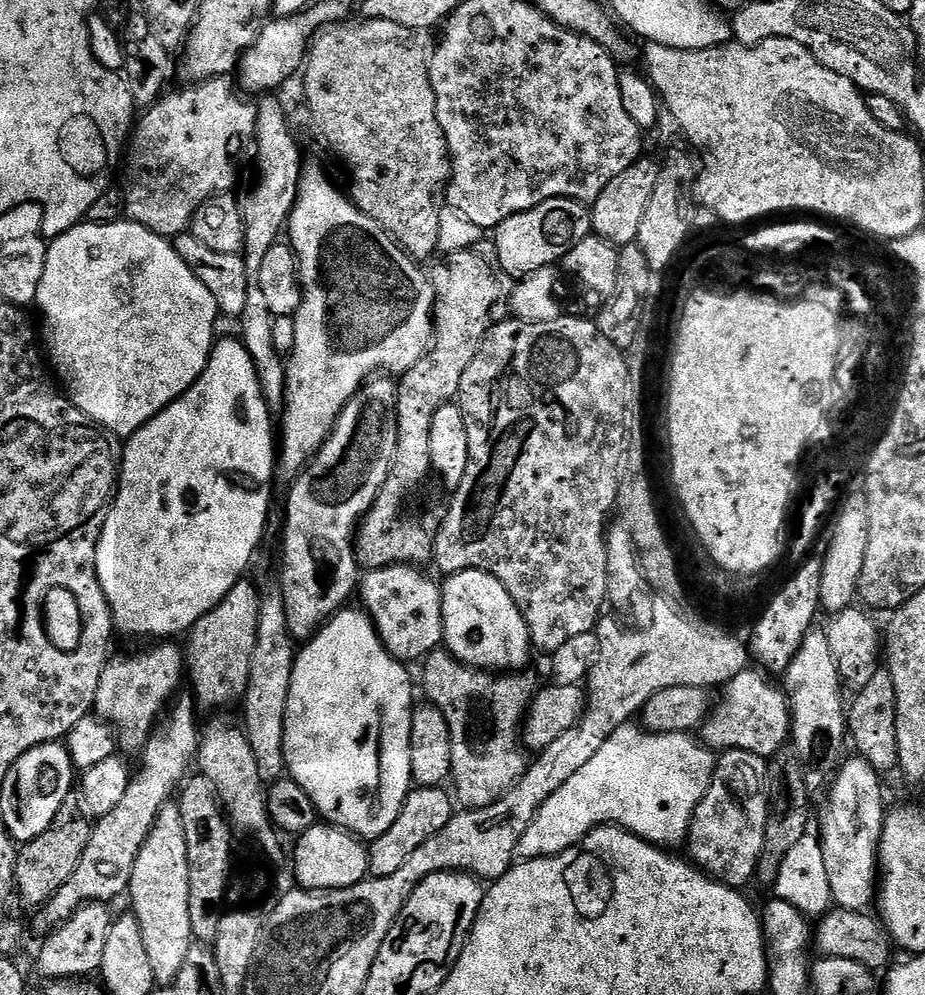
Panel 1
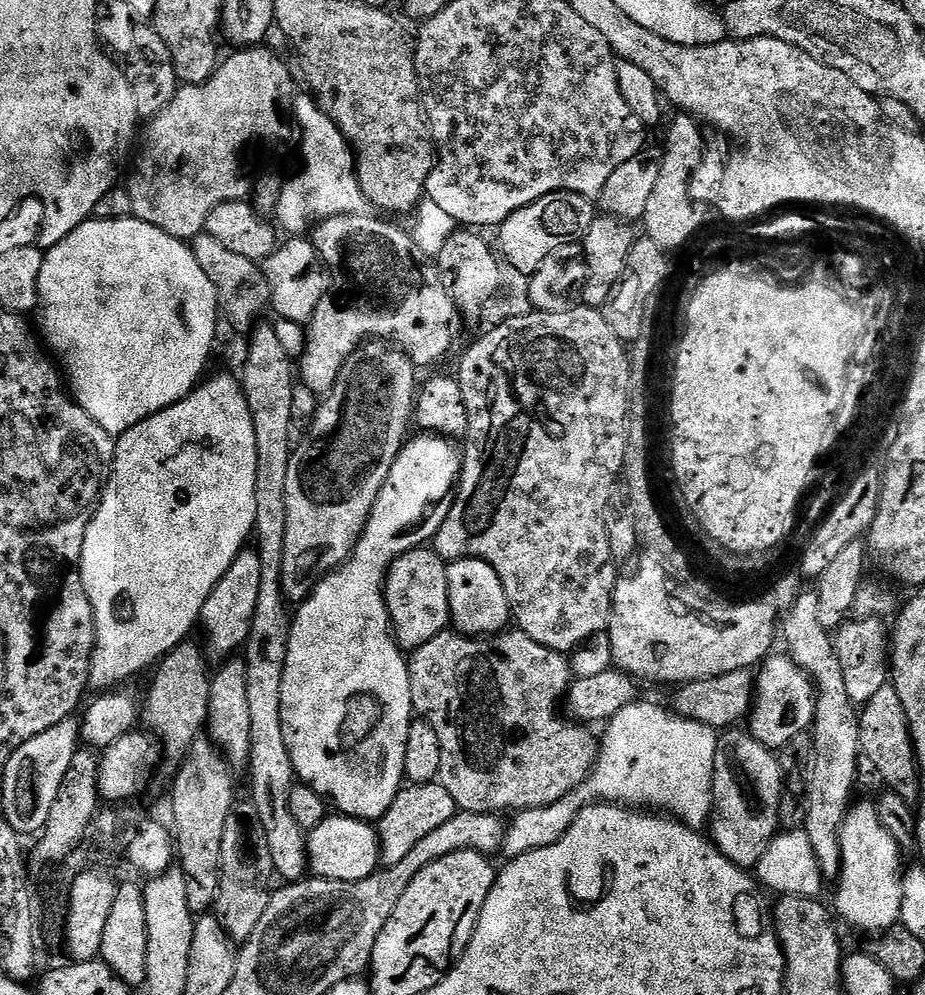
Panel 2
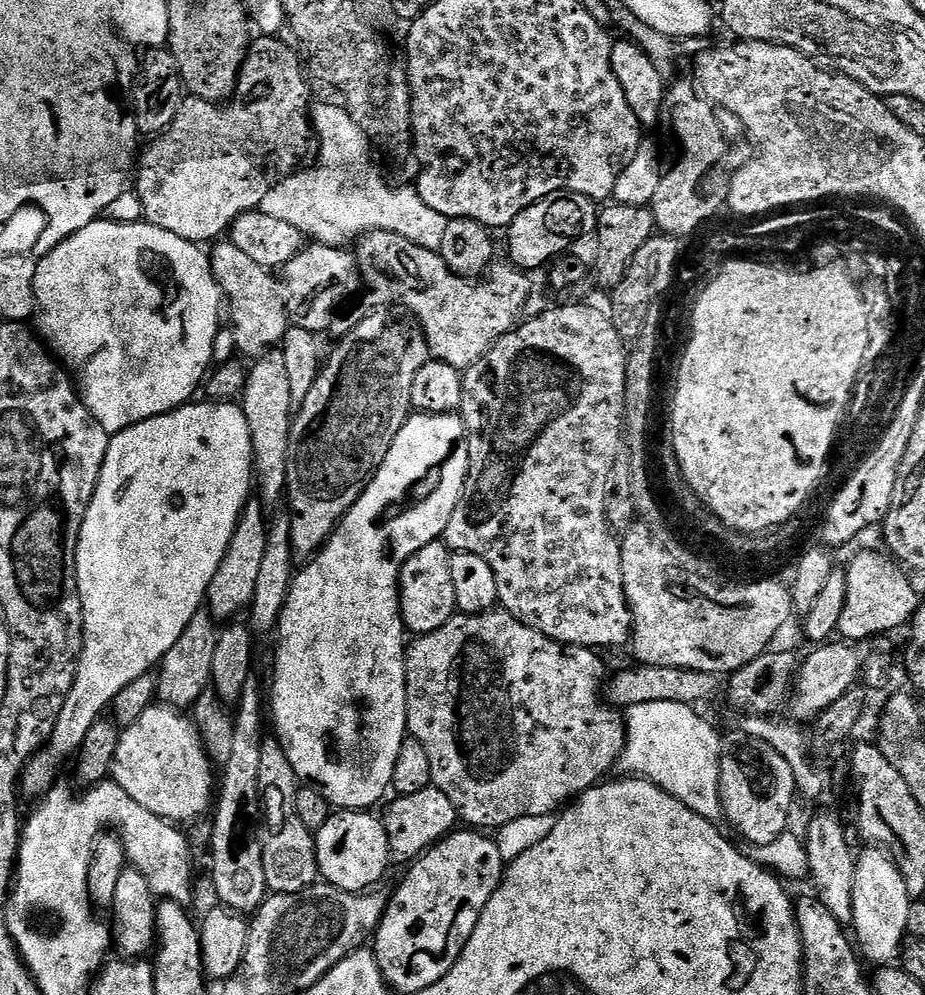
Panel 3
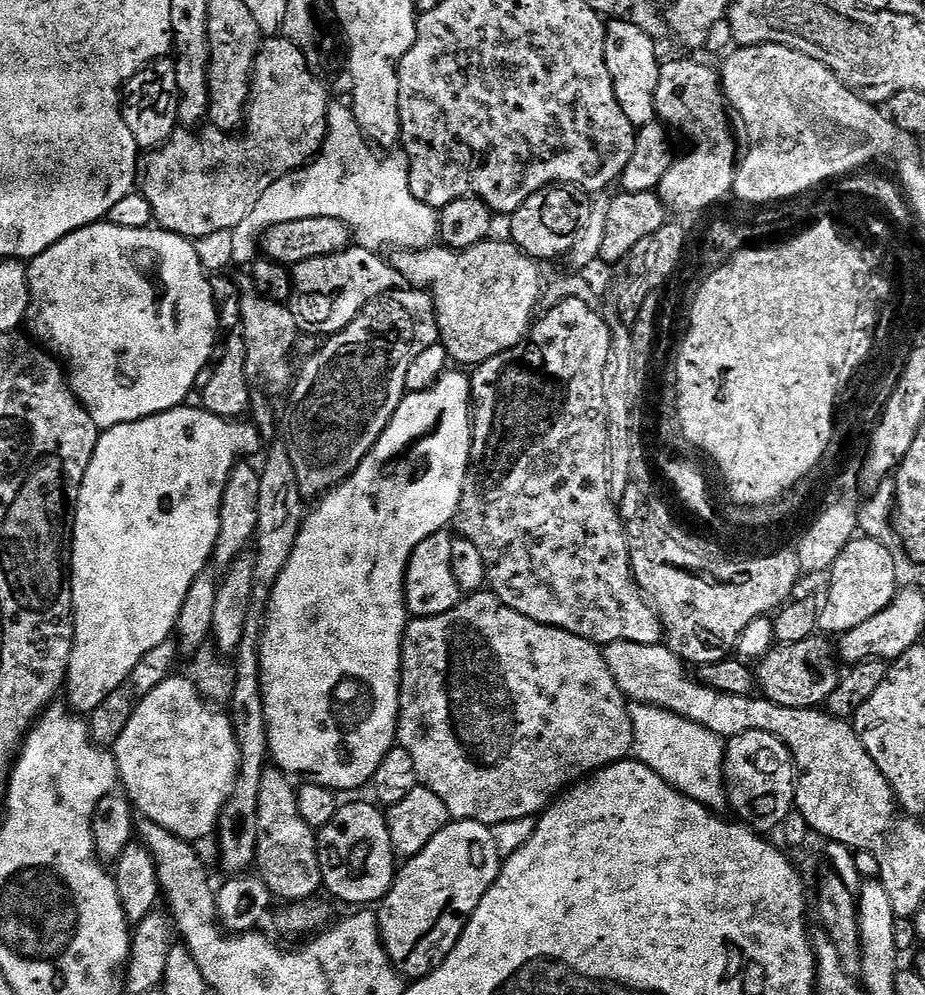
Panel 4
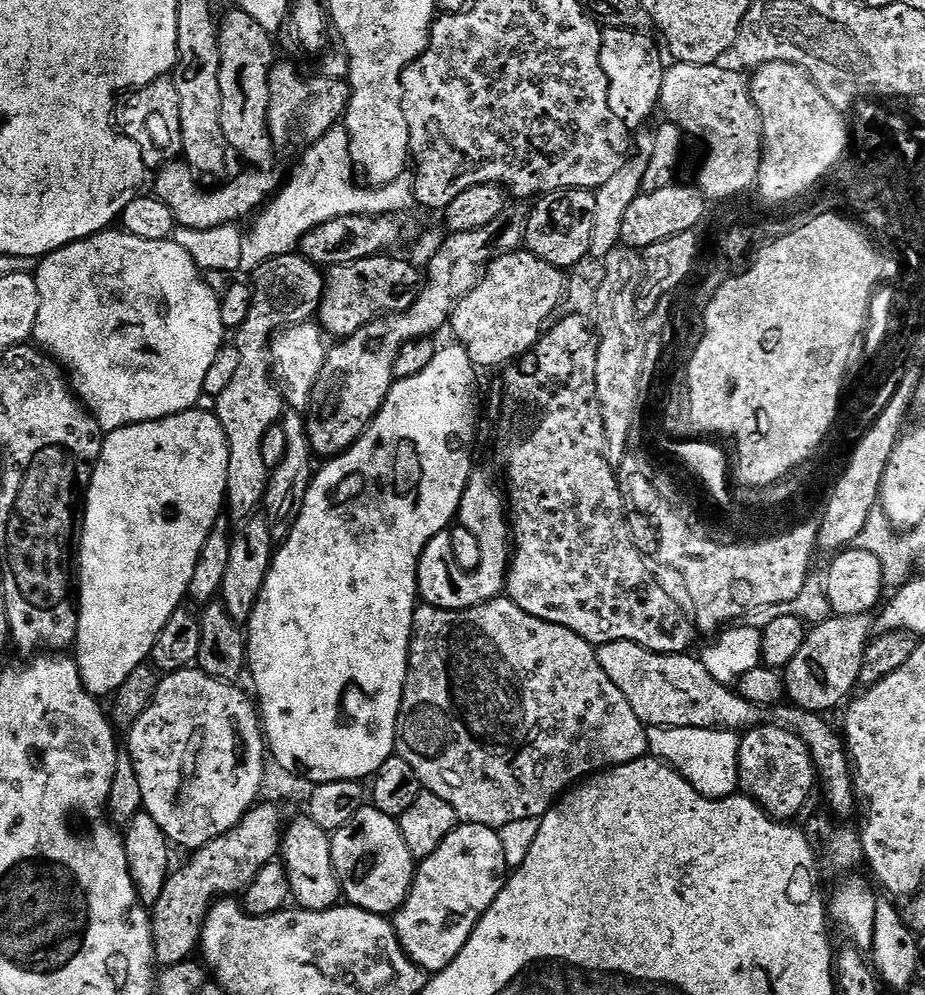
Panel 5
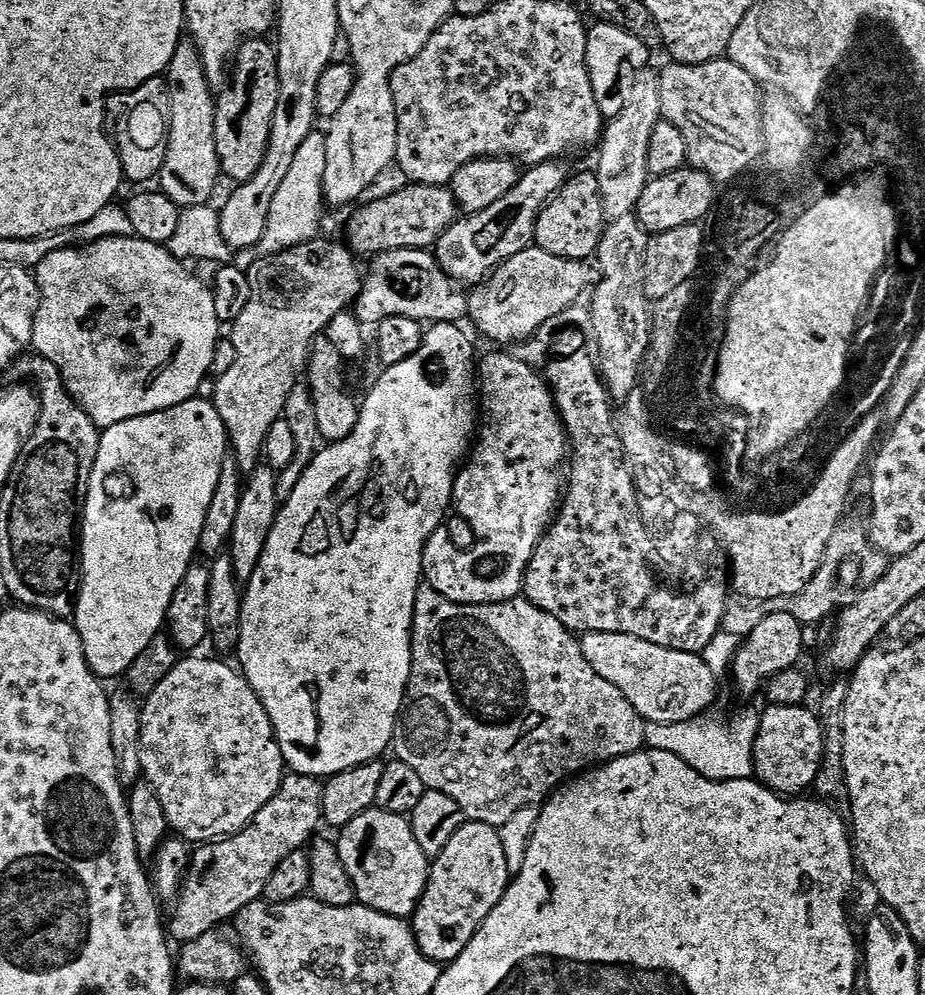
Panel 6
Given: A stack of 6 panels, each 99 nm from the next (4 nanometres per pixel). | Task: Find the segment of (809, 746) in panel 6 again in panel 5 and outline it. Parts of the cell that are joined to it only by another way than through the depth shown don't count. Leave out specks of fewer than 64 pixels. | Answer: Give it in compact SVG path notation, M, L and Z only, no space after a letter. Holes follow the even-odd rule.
M771 722L763 726L757 726L755 728L747 729L747 731L745 731L743 735L741 735L740 757L738 758L738 766L740 767L740 788L742 789L743 795L751 796L752 799L755 800L756 803L759 804L760 807L763 808L764 811L767 812L773 820L782 820L788 822L791 821L793 818L796 818L792 816L798 815L799 812L803 810L804 803L806 803L808 800L808 795L811 794L812 788L814 792L814 785L817 783L816 767L812 765L812 755L810 754L810 750L807 748L807 746L802 742L802 738L800 736L797 736L791 728L786 728Z

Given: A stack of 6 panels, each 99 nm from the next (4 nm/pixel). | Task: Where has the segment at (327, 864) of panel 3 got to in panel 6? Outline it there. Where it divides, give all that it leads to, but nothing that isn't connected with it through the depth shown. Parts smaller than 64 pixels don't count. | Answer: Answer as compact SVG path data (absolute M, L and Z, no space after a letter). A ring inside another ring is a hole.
M373 810L358 814L354 822L339 829L338 847L342 866L354 882L359 903L382 914L411 917L428 885L430 858L418 846L411 823L398 814Z

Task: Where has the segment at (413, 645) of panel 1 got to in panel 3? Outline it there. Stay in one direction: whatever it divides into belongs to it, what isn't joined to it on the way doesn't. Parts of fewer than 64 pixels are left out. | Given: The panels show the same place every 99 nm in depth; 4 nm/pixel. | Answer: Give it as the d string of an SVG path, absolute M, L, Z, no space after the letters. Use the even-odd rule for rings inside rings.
M437 542L422 546L404 563L400 571L400 616L405 629L413 637L425 636L438 626L446 626L450 618L457 615L456 595L454 594L454 574L450 570L453 553L447 544Z

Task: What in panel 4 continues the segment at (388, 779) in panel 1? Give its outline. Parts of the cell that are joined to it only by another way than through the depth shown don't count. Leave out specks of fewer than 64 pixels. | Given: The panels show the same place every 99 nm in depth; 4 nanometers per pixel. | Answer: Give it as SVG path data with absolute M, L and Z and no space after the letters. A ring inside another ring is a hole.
M445 371L431 388L421 392L409 392L394 410L394 418L382 438L362 458L358 470L333 488L319 501L316 509L309 511L300 527L298 542L294 542L294 554L286 562L286 570L278 574L278 582L272 591L268 614L264 621L264 637L260 640L260 677L262 678L262 702L268 723L268 750L275 767L289 777L304 776L307 783L326 786L337 793L352 792L367 785L378 770L382 758L394 746L396 719L400 717L400 655L404 641L404 629L408 627L410 613L404 604L404 571L416 547L436 532L443 532L456 519L456 511L464 493L468 466L472 462L472 382L460 372Z

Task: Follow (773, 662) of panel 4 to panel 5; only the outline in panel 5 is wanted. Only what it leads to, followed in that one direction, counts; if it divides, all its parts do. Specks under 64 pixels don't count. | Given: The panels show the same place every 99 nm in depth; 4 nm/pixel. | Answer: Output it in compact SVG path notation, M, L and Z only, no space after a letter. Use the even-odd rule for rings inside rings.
M832 614L820 624L809 627L798 654L794 654L788 667L783 669L787 699L797 708L821 714L828 714L831 708L838 707L840 703L843 705L857 691L860 684L862 658L866 654L866 646L873 632L874 620L868 614Z

